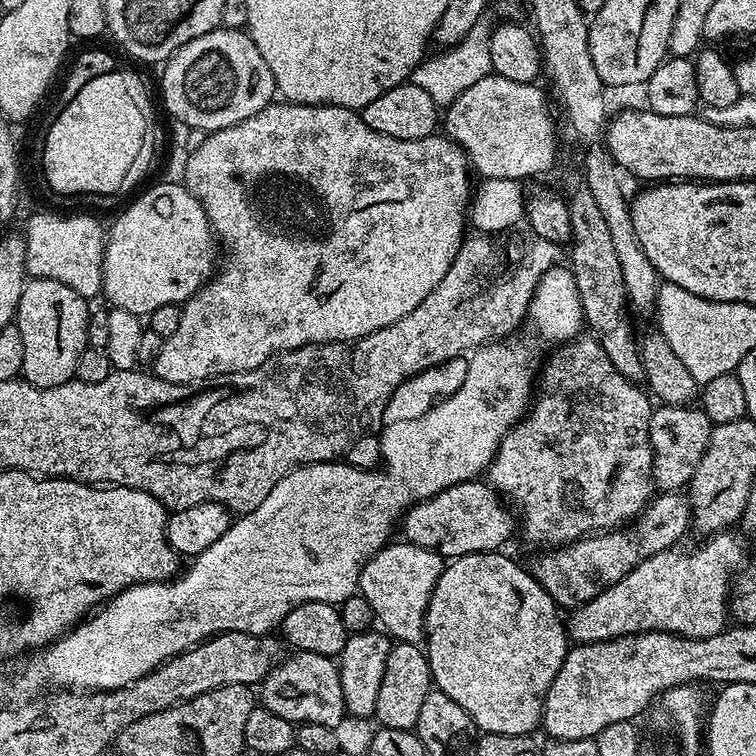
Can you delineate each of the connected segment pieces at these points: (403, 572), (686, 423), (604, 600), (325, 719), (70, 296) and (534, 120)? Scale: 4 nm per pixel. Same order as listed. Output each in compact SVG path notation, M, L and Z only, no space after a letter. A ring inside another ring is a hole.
M388 543L381 552L365 562L358 592L366 598L366 602L370 602L373 617L393 641L420 644L425 639L424 615L434 594L434 586L444 573L446 560L422 546L396 543Z
M665 404L653 411L648 420L648 448L652 452L652 480L661 488L661 493L678 492L691 485L694 470L698 470L698 462L702 462L702 454L706 454L713 427L698 406Z
M721 530L709 535L697 548L680 552L679 547L667 548L665 552L646 558L637 568L630 570L614 586L602 590L590 602L580 608L571 609L566 620L566 631L576 644L593 644L603 640L613 640L619 636L634 636L638 632L675 632L691 640L701 640L717 636L724 631L728 616L728 583L732 572L744 564L744 548L735 536L735 531Z
M296 652L292 657L281 659L270 674L262 681L258 696L263 707L278 714L278 718L286 718L293 726L306 722L318 722L322 726L339 729L340 723L346 720L344 711L344 695L342 694L342 678L340 665L333 657L309 652Z
M29 279L22 290L14 323L22 334L22 376L39 388L62 386L76 374L76 360L87 342L89 301L70 286L53 280Z
M489 74L486 78L474 82L474 86L463 94L458 94L452 104L447 105L442 116L442 132L453 140L468 155L469 165L476 168L485 180L502 178L503 180L527 181L527 176L540 176L552 168L556 160L556 128L552 125L552 112L548 109L548 100L539 88L539 83L519 84L508 78Z

